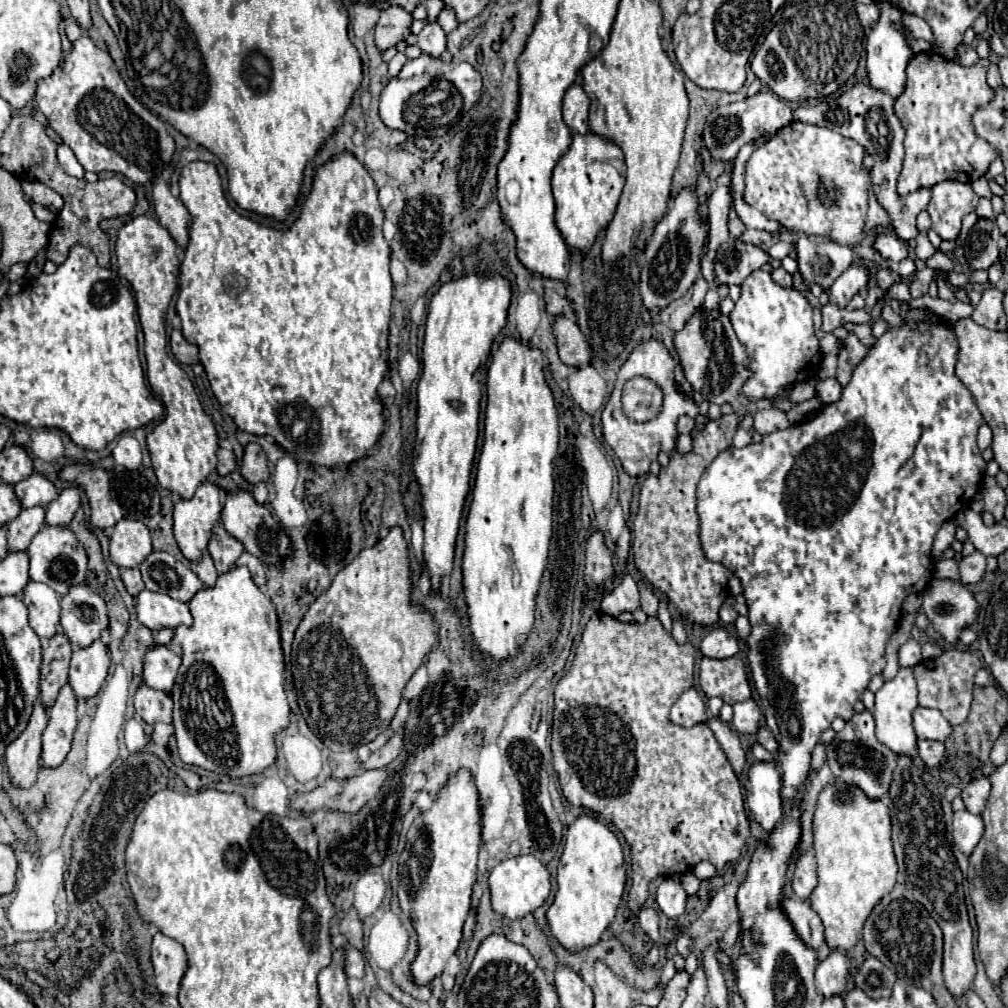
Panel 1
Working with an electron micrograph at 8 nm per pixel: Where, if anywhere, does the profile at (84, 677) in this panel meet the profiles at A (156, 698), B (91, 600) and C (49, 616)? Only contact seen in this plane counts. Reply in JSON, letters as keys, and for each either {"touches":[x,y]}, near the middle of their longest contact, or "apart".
{"A":"apart","B":{"touches":[88,646]},"C":"apart"}

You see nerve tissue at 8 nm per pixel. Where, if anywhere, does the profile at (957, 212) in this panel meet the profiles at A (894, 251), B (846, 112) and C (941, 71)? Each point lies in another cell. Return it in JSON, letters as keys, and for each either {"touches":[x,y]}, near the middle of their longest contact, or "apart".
{"A":"apart","B":{"touches":[929,199]},"C":{"touches":[949,179]}}

